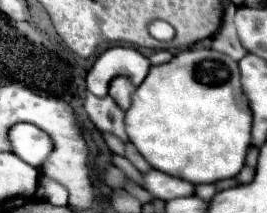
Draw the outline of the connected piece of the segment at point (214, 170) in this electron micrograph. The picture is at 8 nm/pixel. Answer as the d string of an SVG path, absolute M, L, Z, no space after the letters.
M189 49L177 53L169 63L151 67L145 81L133 93L131 107L125 111L125 131L147 163L171 177L193 185L235 177L243 169L251 141L251 109L241 91L237 63L211 49Z

